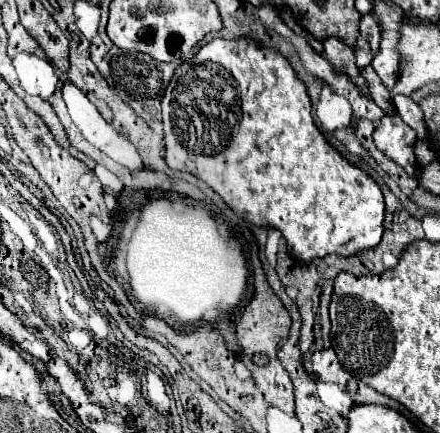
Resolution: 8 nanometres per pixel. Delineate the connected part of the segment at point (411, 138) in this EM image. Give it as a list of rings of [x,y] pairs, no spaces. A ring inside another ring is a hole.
[[[397,114],[383,116],[373,132],[373,142],[385,156],[397,162],[409,176],[415,176],[417,162],[413,156],[413,146],[417,138],[415,132],[401,120],[401,116]]]

